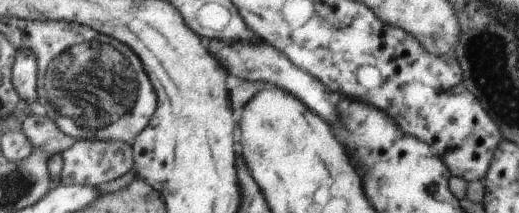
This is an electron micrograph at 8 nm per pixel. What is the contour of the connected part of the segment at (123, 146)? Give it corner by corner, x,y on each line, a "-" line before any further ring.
76,141
74,146
62,152
65,165
60,180
64,185
100,186
108,180
116,180
135,168
135,152
133,145
124,141
82,142

